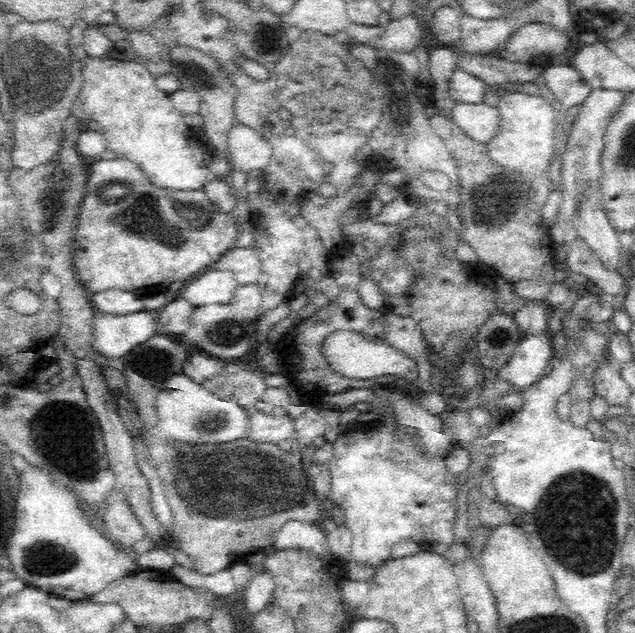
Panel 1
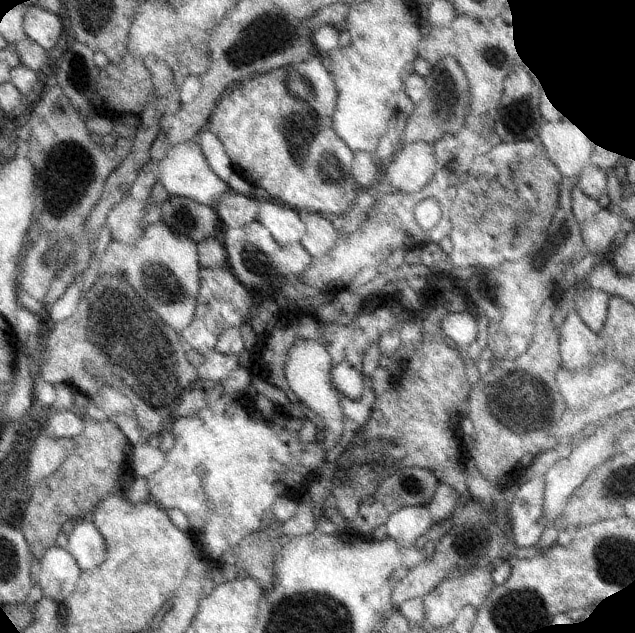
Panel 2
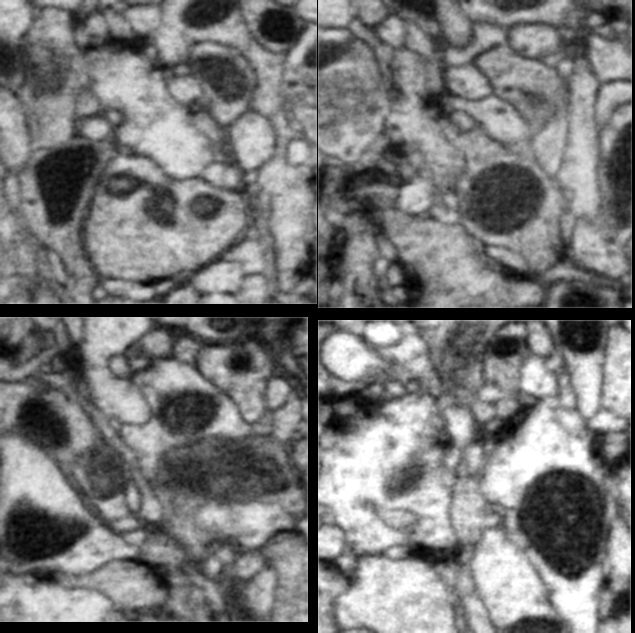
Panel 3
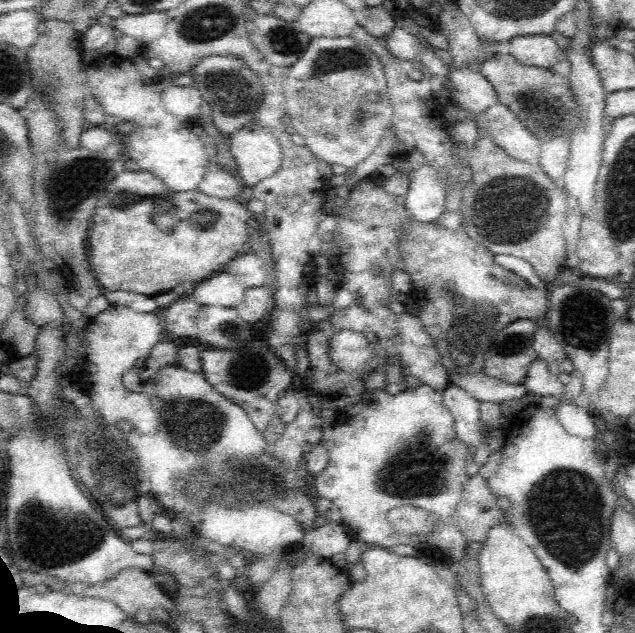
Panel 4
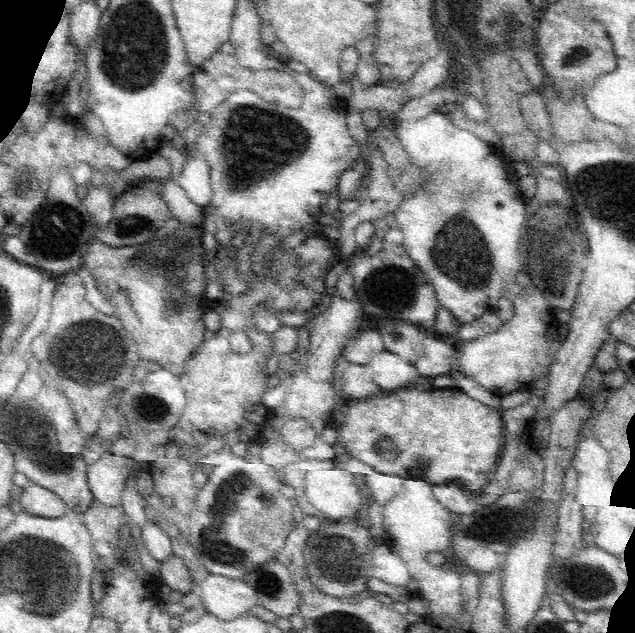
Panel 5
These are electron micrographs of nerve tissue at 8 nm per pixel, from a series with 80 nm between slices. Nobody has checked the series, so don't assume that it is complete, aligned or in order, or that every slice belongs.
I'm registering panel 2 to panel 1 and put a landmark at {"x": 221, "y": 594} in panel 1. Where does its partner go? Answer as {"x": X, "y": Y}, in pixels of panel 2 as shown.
{"x": 33, "y": 396}

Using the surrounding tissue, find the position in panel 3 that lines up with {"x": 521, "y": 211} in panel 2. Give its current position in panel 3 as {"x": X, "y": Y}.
{"x": 350, "y": 81}

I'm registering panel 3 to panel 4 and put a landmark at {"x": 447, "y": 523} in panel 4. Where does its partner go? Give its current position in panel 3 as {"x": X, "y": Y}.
{"x": 443, "y": 526}

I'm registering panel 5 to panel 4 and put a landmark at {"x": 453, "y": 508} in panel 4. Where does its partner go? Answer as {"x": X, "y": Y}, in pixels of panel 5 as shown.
{"x": 239, "y": 90}

